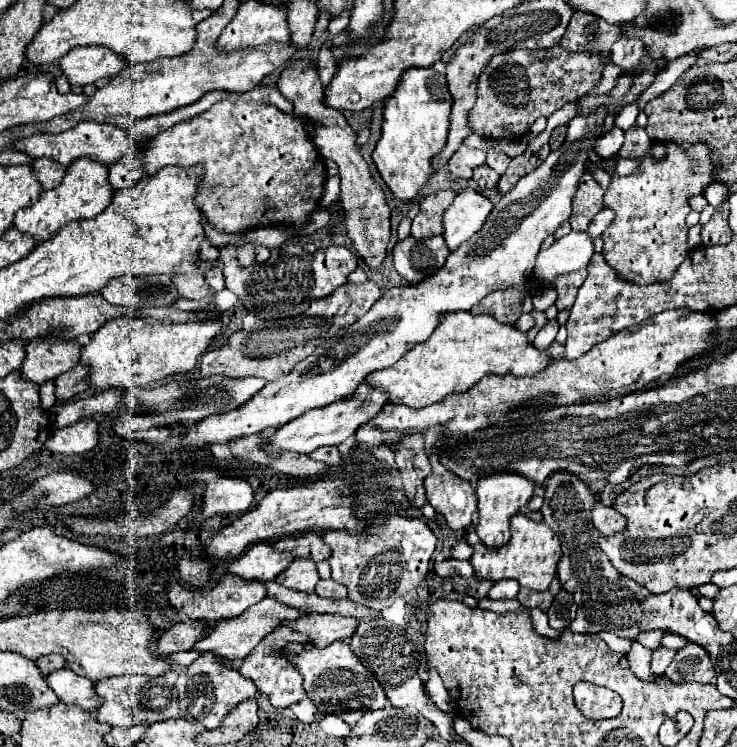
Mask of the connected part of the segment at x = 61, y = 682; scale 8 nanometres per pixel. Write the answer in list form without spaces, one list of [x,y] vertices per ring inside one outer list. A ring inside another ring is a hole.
[[[70,669],[54,671],[46,677],[46,681],[62,703],[76,703],[84,711],[94,711],[98,709],[98,705],[102,705],[102,697],[96,695],[94,683],[86,677],[76,675]]]

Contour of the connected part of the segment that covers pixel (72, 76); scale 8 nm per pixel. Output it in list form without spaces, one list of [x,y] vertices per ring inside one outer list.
[[[76,47],[60,59],[60,67],[70,85],[82,87],[104,77],[112,79],[126,65],[130,65],[130,61],[108,47]]]

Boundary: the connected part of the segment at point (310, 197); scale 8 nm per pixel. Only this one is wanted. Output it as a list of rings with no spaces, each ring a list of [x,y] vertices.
[[[220,101],[220,103],[216,103],[214,107],[210,107],[208,111],[204,111],[202,115],[198,115],[198,117],[194,117],[194,119],[190,119],[190,121],[182,121],[182,123],[178,123],[178,125],[174,125],[172,129],[166,129],[166,131],[162,131],[158,137],[154,137],[152,141],[148,141],[146,143],[146,149],[142,151],[142,155],[140,155],[140,159],[142,159],[142,163],[144,163],[144,171],[148,173],[148,175],[154,175],[154,173],[158,173],[162,167],[166,167],[166,165],[178,165],[178,167],[192,167],[192,165],[198,165],[198,163],[202,163],[204,165],[204,169],[206,169],[206,173],[204,173],[204,183],[202,183],[202,189],[200,189],[200,193],[198,193],[198,197],[196,197],[196,203],[198,203],[198,207],[202,209],[202,213],[204,213],[204,217],[206,217],[206,221],[210,223],[210,225],[214,225],[216,229],[222,229],[222,231],[226,231],[226,233],[240,233],[240,231],[244,231],[244,229],[250,229],[250,227],[260,227],[260,225],[288,225],[288,227],[302,227],[302,225],[306,225],[308,223],[308,219],[310,219],[310,215],[314,213],[314,209],[318,207],[318,203],[320,203],[320,197],[322,197],[322,193],[324,193],[324,183],[326,183],[326,169],[324,169],[324,161],[320,159],[320,155],[318,155],[318,151],[316,151],[316,147],[314,147],[314,143],[312,141],[308,141],[306,139],[306,131],[304,131],[304,121],[300,119],[300,117],[292,117],[292,115],[286,115],[286,113],[282,113],[280,109],[276,109],[274,105],[266,105],[266,103],[248,103],[248,101]]]

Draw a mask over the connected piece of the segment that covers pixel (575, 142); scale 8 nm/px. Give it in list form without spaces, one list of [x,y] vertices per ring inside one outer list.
[[[598,109],[598,113],[588,119],[570,119],[564,145],[552,151],[536,171],[524,175],[510,193],[502,195],[482,229],[452,251],[446,265],[442,265],[438,273],[418,285],[388,289],[362,319],[346,329],[340,329],[334,337],[330,337],[330,341],[316,347],[314,353],[296,363],[288,375],[270,381],[258,395],[235,411],[200,421],[186,433],[184,443],[188,447],[202,449],[214,443],[226,443],[238,437],[262,433],[264,429],[278,429],[310,409],[326,407],[342,397],[348,397],[366,375],[394,365],[406,351],[412,349],[412,345],[426,341],[438,327],[442,313],[470,311],[488,293],[524,283],[534,269],[534,259],[542,241],[570,217],[572,197],[578,191],[578,179],[584,175],[588,163],[586,153],[594,147],[594,133],[600,129],[604,117],[606,111]]]

